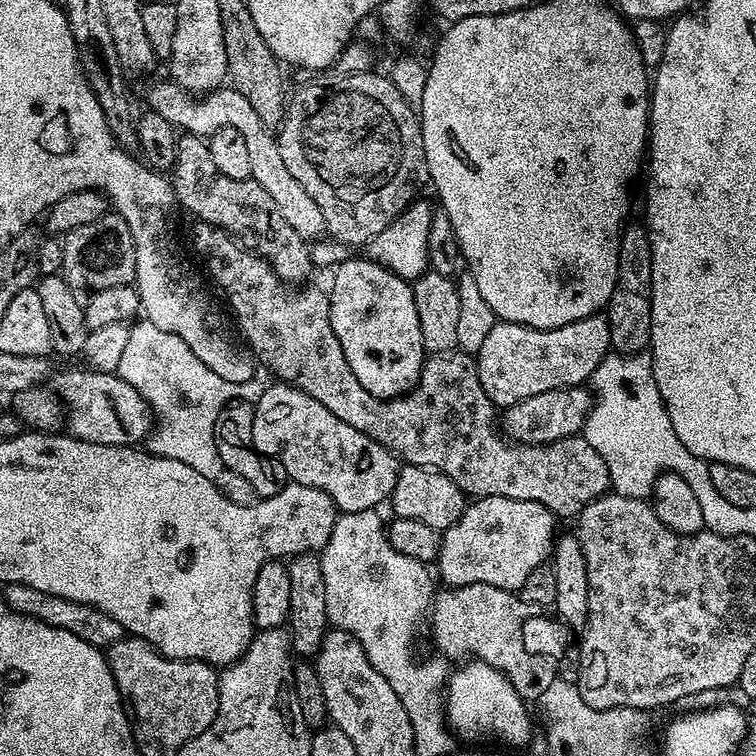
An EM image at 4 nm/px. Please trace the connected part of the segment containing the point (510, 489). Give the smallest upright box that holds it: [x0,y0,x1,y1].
[193,222,610,518]

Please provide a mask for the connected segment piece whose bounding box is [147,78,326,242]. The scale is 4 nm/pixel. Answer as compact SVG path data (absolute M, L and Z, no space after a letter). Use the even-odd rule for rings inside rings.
M165 78L149 86L147 107L162 114L162 118L166 118L166 122L170 122L173 128L190 136L207 138L217 128L236 128L246 142L251 180L258 182L258 186L262 186L262 190L270 194L270 199L273 200L274 206L278 206L278 214L282 214L286 226L290 226L290 230L294 230L294 234L298 234L306 242L313 242L312 240L318 239L320 235L325 235L322 210L314 202L314 198L310 198L310 194L302 190L298 178L294 178L294 174L286 170L286 162L282 162L282 150L278 150L273 129L266 127L262 118L258 118L254 106L246 102L246 98L237 88L221 86L214 92L199 96L190 94L179 84Z

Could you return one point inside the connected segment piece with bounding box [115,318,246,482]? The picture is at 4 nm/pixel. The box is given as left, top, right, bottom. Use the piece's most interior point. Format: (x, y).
(184, 395)

